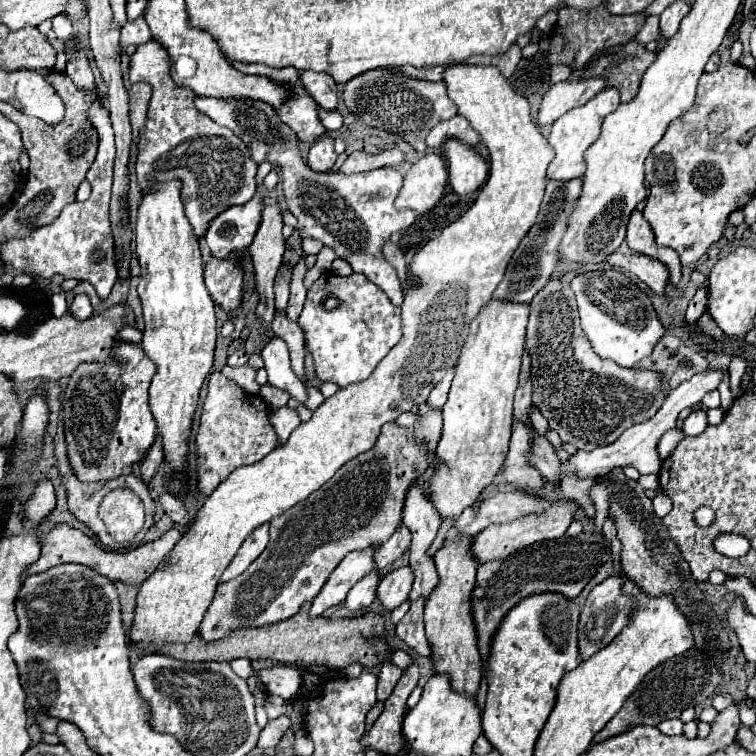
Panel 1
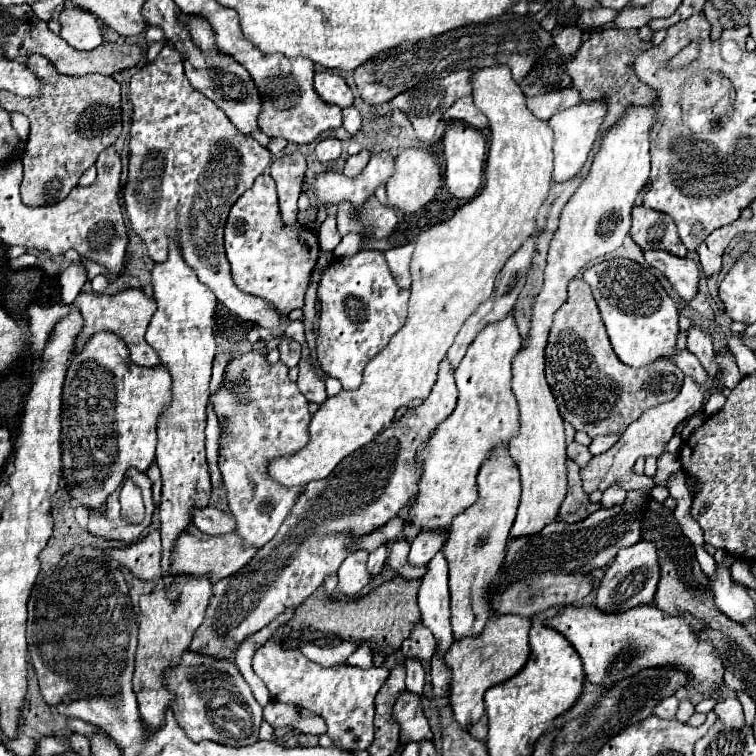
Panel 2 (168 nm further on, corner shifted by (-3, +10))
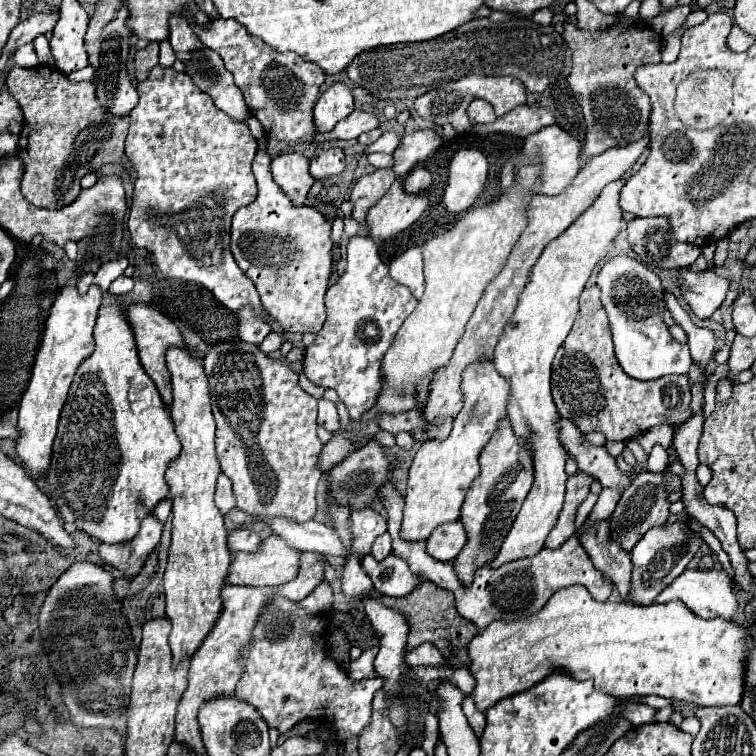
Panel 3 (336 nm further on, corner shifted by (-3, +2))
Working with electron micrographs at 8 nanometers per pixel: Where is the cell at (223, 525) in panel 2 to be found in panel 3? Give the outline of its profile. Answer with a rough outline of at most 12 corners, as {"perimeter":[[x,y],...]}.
{"perimeter":[[237,527],[227,535],[233,551],[255,551],[259,533]]}

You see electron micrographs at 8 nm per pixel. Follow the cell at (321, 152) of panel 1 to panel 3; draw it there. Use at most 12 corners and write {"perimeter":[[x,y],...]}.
{"perimeter":[[331,147],[311,159],[311,175],[327,179],[345,171],[345,155]]}

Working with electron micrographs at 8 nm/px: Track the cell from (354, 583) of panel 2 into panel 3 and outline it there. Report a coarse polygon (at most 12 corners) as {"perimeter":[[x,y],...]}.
{"perimeter":[[389,555],[361,559],[373,589],[389,597],[411,593],[421,581]]}

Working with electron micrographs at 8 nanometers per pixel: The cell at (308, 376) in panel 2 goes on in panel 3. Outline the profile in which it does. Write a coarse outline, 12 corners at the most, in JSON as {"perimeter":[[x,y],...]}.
{"perimeter":[[319,399],[317,423],[327,431],[339,427],[335,403]]}

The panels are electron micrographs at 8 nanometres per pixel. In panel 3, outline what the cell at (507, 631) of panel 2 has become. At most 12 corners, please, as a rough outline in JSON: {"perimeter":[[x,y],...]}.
{"perimeter":[[559,589],[467,645],[479,711],[553,669],[739,705],[745,639],[681,601]]}

